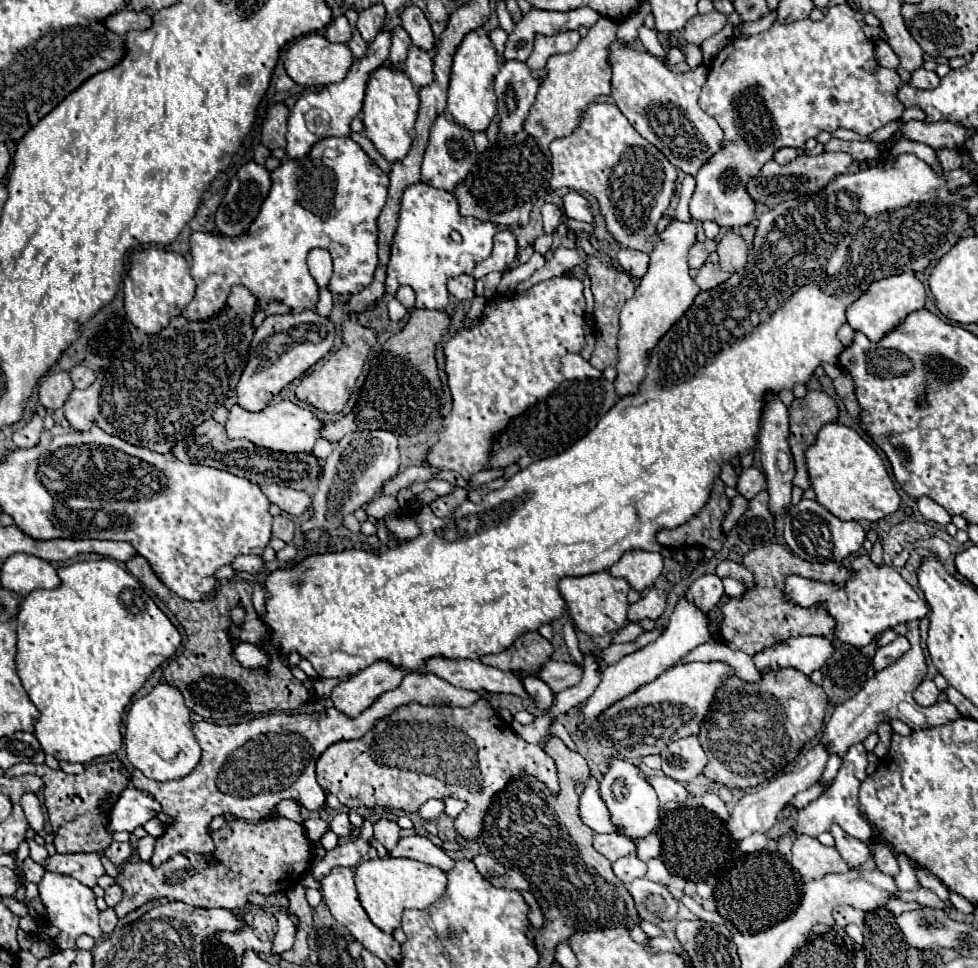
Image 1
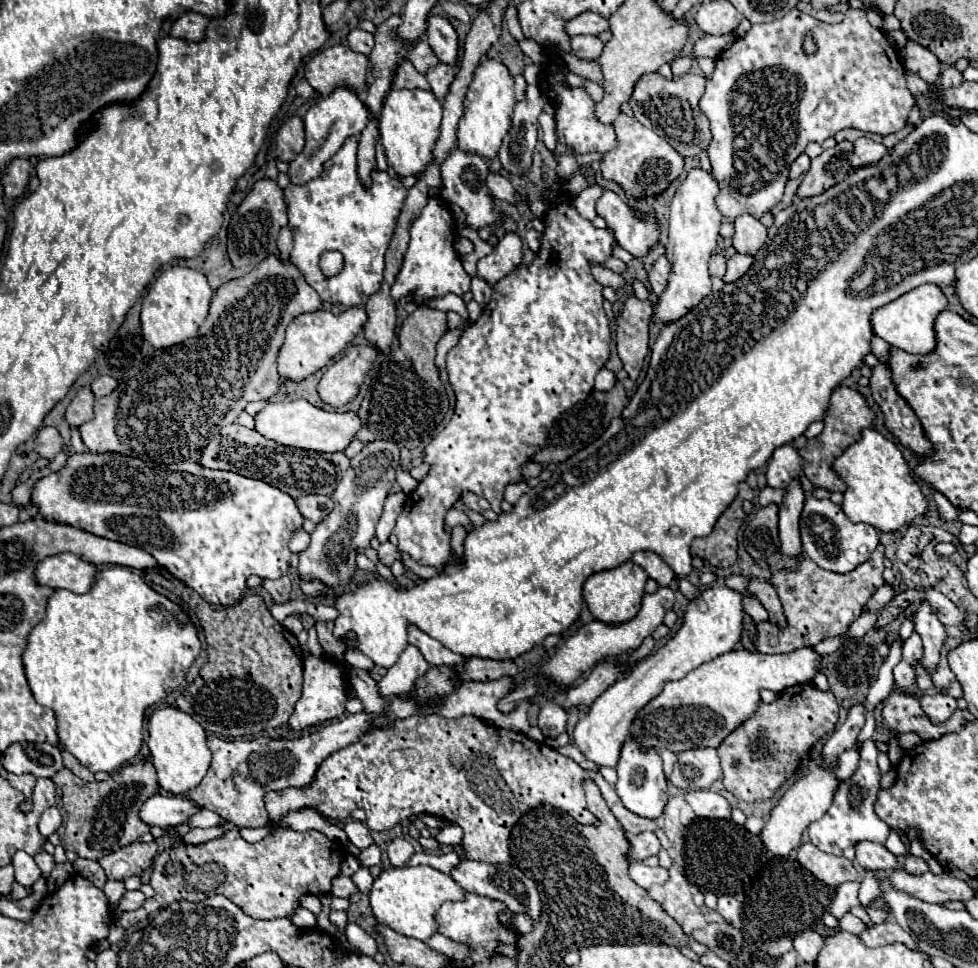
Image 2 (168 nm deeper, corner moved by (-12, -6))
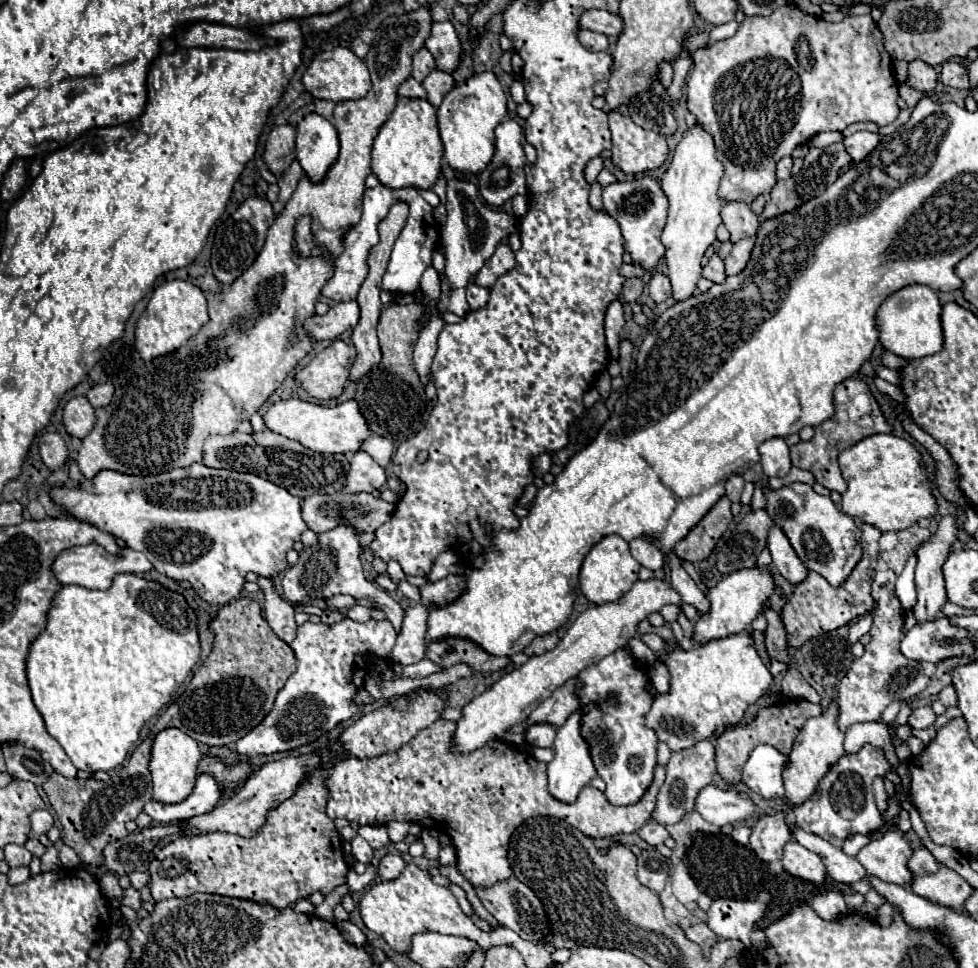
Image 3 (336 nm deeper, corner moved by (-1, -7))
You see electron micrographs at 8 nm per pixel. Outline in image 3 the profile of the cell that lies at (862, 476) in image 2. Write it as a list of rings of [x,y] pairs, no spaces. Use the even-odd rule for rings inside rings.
[[[874,434],[874,436],[860,440],[858,444],[846,448],[844,452],[840,452],[838,462],[842,468],[842,476],[848,482],[848,490],[842,494],[840,508],[848,516],[858,518],[862,522],[868,522],[882,532],[888,532],[888,530],[898,532],[898,530],[910,528],[920,518],[932,518],[936,514],[938,504],[936,504],[936,498],[930,490],[926,466],[922,462],[922,454],[916,450],[916,446],[912,442],[898,438],[894,434]]]

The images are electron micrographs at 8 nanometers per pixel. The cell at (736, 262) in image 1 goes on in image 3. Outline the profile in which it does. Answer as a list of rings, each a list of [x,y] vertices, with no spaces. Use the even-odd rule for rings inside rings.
[[[726,202],[722,208],[722,222],[730,232],[730,242],[738,242],[742,238],[754,238],[758,232],[758,216],[752,212],[746,202]]]

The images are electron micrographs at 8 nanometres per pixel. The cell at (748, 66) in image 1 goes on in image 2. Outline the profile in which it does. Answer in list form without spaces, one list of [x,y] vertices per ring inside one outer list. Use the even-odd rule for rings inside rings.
[[[791,9],[779,21],[753,25],[751,31],[745,37],[737,39],[729,49],[725,49],[717,57],[715,73],[707,81],[705,95],[701,97],[699,107],[709,117],[711,133],[713,133],[713,141],[711,141],[707,153],[709,153],[709,159],[711,159],[711,175],[717,179],[717,185],[719,185],[719,195],[717,195],[715,203],[717,203],[717,209],[721,211],[721,215],[725,219],[733,221],[733,219],[737,219],[737,215],[745,215],[745,213],[759,219],[761,215],[769,213],[781,201],[783,189],[785,189],[785,183],[787,183],[789,165],[805,151],[805,147],[809,143],[823,143],[827,137],[833,137],[841,129],[859,129],[863,133],[877,133],[881,137],[891,135],[891,133],[895,133],[895,131],[899,131],[899,129],[903,129],[907,125],[907,115],[915,107],[915,99],[913,99],[913,95],[909,93],[909,89],[905,85],[905,69],[901,65],[901,59],[899,59],[897,51],[887,43],[885,33],[881,33],[879,29],[873,29],[869,25],[863,9],[857,9],[857,11],[849,9],[845,13],[845,19],[841,23],[837,23],[837,25],[827,25],[823,21],[813,19],[807,13],[801,13],[799,9]]]

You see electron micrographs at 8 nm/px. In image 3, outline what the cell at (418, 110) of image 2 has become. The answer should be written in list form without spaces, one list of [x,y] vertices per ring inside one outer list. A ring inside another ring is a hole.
[[[402,98],[388,122],[380,128],[372,148],[372,174],[388,188],[422,188],[430,190],[440,176],[442,142],[436,124],[436,108],[428,100]]]

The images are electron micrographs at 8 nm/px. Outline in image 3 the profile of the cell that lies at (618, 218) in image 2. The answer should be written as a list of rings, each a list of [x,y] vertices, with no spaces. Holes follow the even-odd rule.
[[[650,174],[636,176],[634,180],[614,182],[604,188],[604,210],[620,224],[622,236],[626,240],[626,252],[632,254],[634,262],[644,268],[658,268],[666,256],[666,246],[660,242],[662,228],[668,218],[668,200],[662,192],[660,180],[652,178]]]

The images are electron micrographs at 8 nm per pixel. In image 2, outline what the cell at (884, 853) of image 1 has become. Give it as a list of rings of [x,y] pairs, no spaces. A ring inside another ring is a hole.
[[[909,855],[909,857],[905,859],[905,863],[903,863],[903,869],[905,869],[907,873],[911,873],[911,875],[921,875],[921,873],[929,871],[927,863],[925,863],[923,859],[919,859],[919,857],[913,857],[913,855]]]

